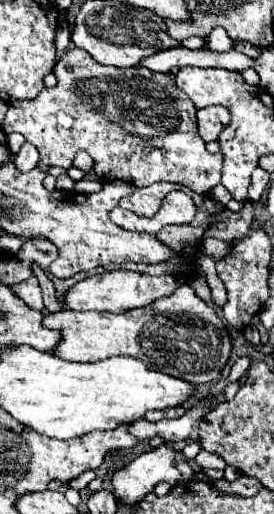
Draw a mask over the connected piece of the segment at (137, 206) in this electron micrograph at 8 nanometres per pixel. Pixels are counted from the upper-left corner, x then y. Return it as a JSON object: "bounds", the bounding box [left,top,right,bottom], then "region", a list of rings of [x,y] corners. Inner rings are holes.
{"bounds":[122,183,182,217],"region":[[[158,183],[158,185],[134,189],[134,193],[122,197],[122,209],[134,211],[140,217],[154,217],[160,209],[162,199],[174,189],[182,191],[182,185],[178,185],[178,183]]]}

